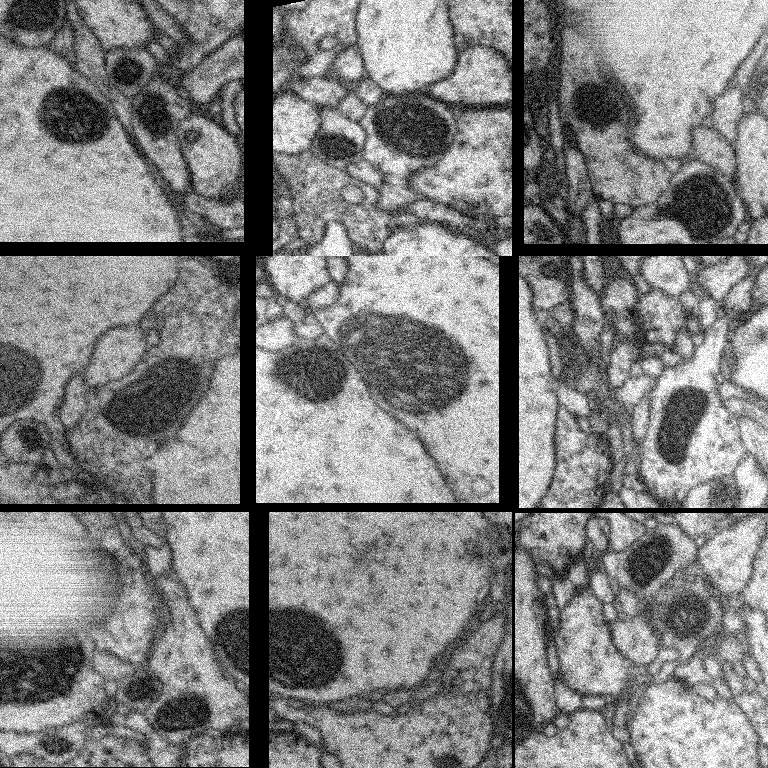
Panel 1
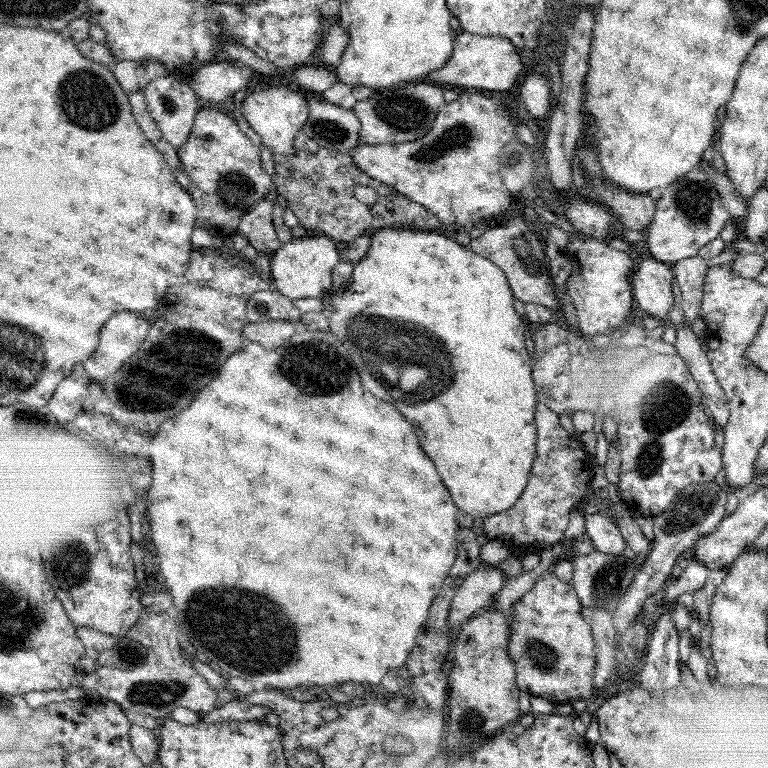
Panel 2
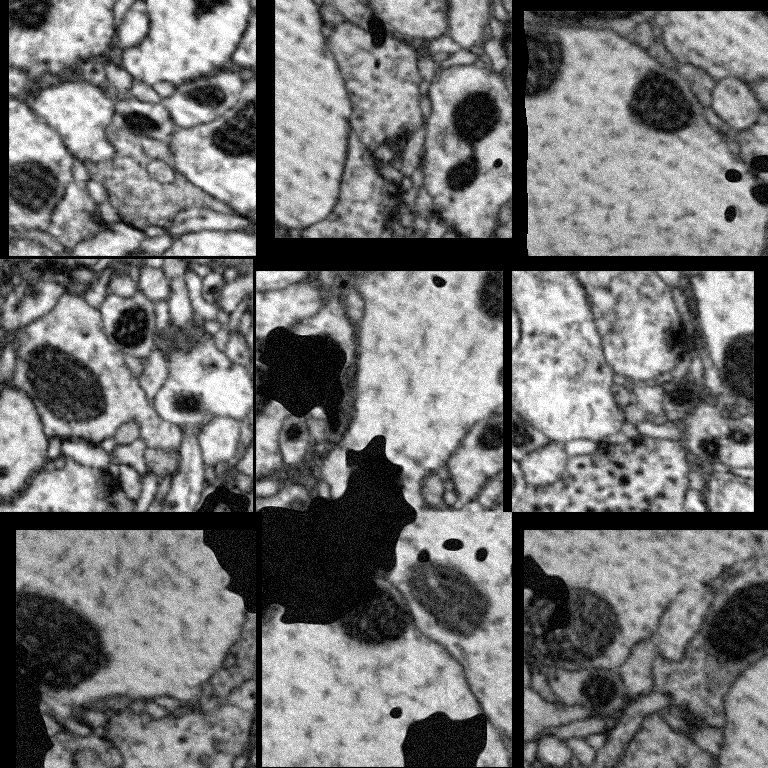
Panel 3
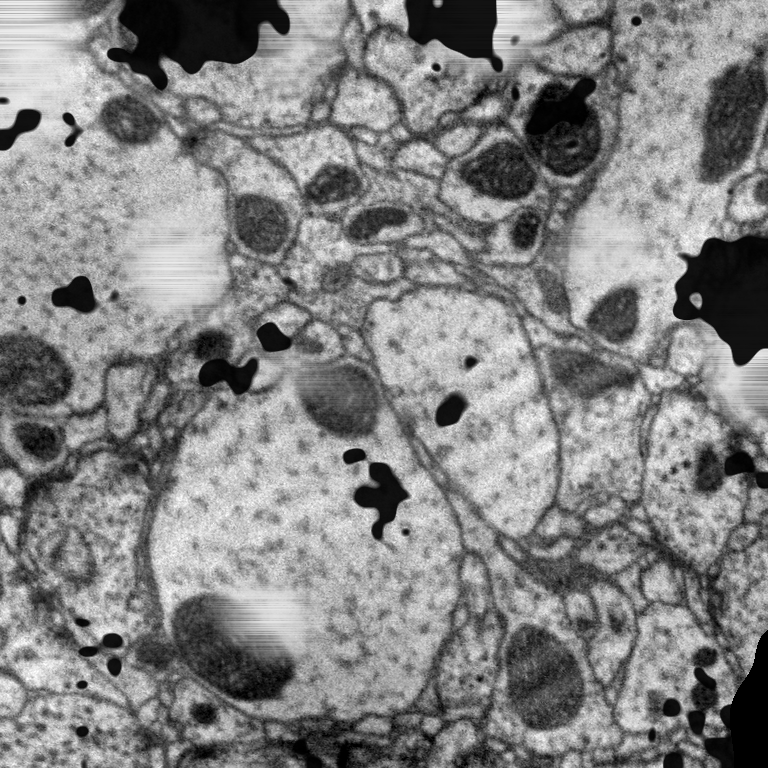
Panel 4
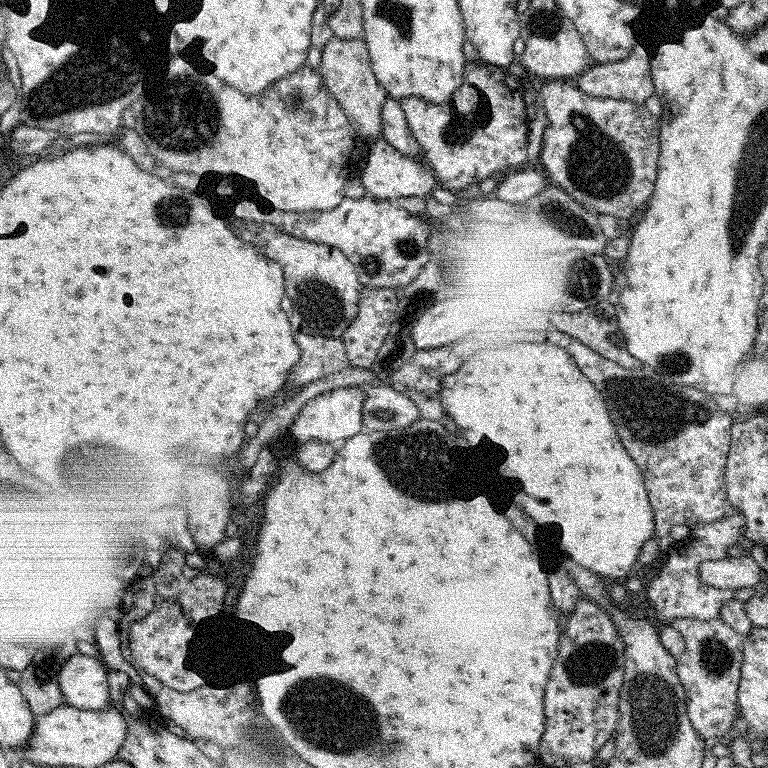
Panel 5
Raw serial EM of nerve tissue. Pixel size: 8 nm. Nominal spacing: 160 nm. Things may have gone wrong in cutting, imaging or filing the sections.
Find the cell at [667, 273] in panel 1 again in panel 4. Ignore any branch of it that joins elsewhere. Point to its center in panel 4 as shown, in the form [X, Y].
[687, 353]

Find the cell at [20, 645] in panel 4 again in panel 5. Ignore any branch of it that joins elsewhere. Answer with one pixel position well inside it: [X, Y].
[158, 755]

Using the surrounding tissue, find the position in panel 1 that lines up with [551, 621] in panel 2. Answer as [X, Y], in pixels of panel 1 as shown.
[595, 634]

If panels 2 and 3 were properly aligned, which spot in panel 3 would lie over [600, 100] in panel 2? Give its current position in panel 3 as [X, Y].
[369, 348]

